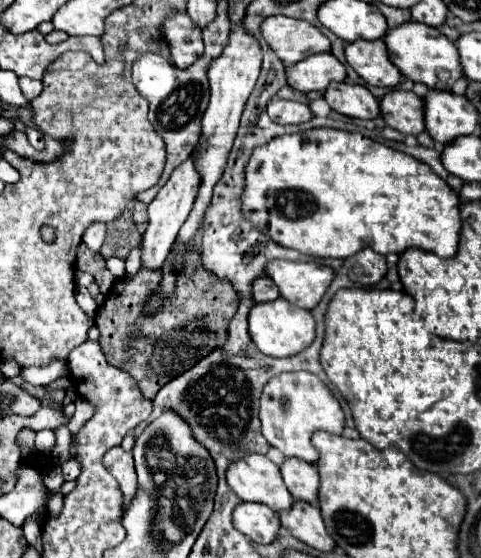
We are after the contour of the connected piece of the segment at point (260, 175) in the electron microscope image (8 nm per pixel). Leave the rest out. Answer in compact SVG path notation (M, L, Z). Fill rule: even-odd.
M310 129L306 133L298 133L298 135L282 135L282 137L276 137L272 139L268 145L262 145L262 147L256 147L252 157L250 157L250 163L246 167L246 187L244 187L244 195L242 195L242 207L244 207L244 217L254 225L258 227L262 233L266 233L268 237L272 237L278 245L284 245L288 249L296 249L300 253L306 253L306 255L314 255L314 257L338 257L338 259L346 259L346 257L352 257L354 253L370 247L374 249L376 253L380 255L388 255L388 253L404 253L406 249L410 247L416 247L416 249L424 249L424 251L432 251L436 253L438 257L454 257L456 249L458 249L458 241L460 241L460 229L462 229L462 221L460 221L460 197L456 191L452 191L452 187L442 181L426 163L406 155L406 153L400 153L400 151L394 151L378 141L372 141L360 133L350 133L350 131L338 131L338 129ZM280 195L286 195L290 197L290 207L294 213L290 213L290 217L286 215L284 207L278 205L278 197Z

